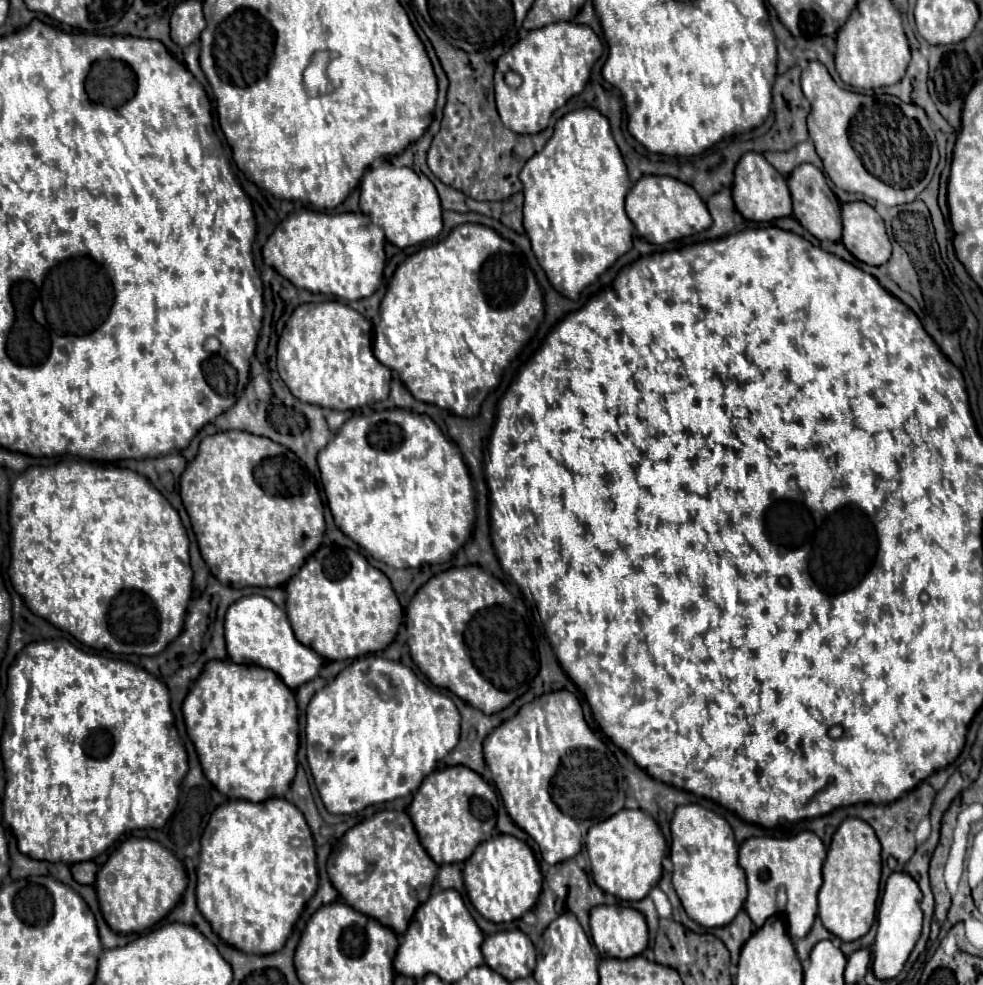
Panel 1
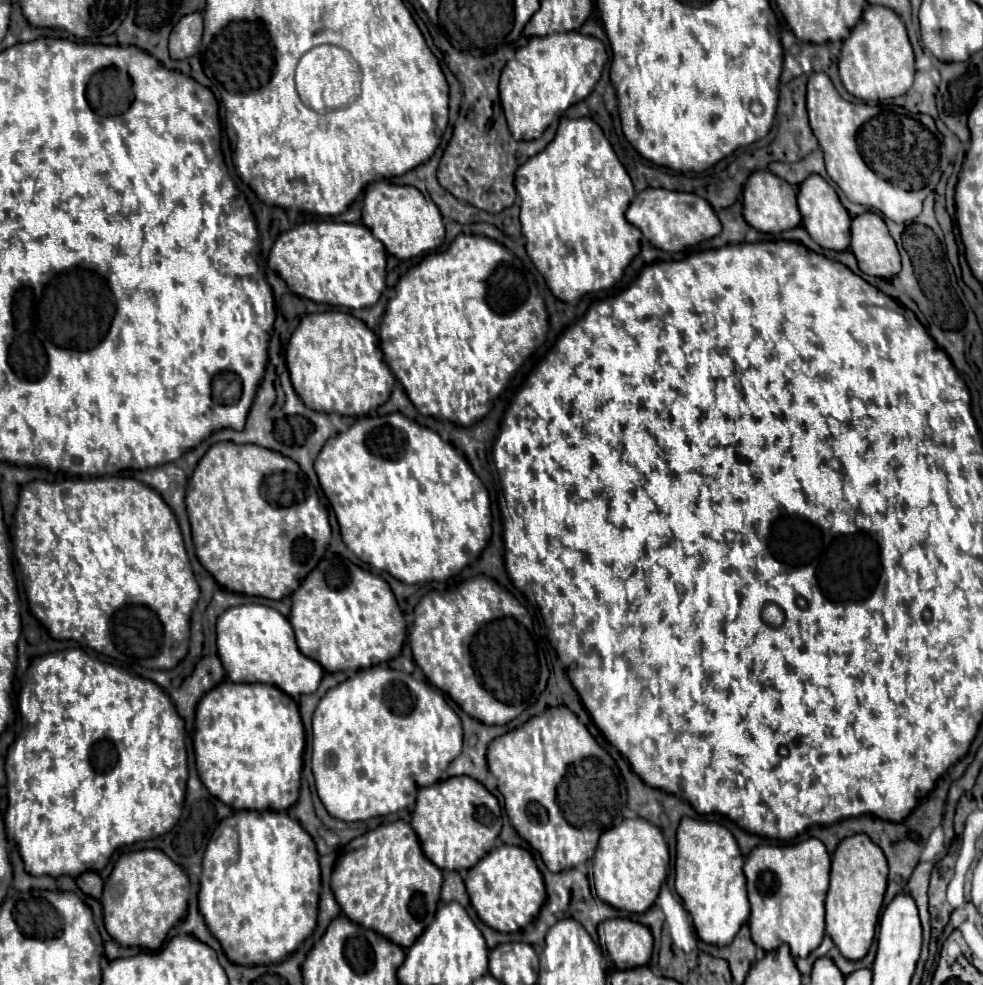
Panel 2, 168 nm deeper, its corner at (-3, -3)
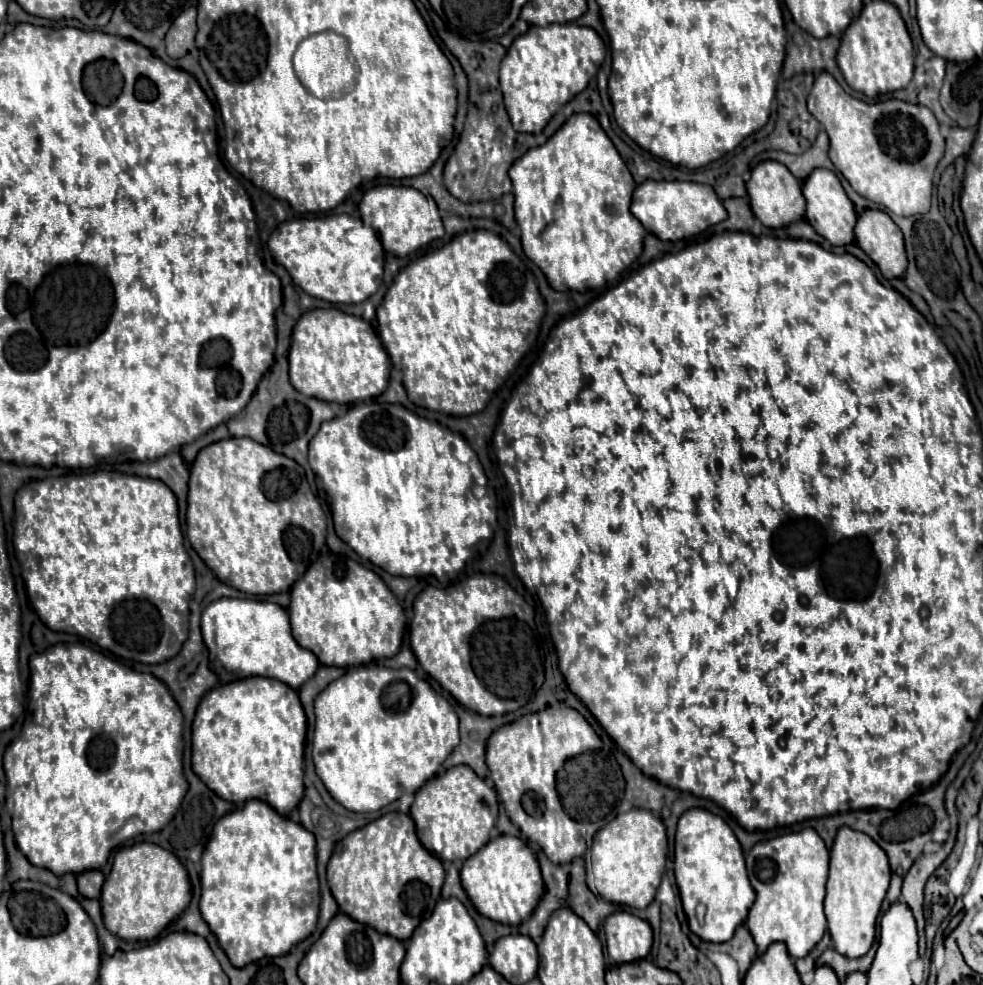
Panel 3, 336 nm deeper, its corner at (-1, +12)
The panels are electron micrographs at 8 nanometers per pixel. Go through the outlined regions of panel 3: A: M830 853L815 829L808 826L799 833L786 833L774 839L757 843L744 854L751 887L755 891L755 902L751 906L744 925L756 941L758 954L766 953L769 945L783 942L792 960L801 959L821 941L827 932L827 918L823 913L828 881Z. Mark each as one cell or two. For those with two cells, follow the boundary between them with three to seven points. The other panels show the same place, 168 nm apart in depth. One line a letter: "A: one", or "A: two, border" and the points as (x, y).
A: one

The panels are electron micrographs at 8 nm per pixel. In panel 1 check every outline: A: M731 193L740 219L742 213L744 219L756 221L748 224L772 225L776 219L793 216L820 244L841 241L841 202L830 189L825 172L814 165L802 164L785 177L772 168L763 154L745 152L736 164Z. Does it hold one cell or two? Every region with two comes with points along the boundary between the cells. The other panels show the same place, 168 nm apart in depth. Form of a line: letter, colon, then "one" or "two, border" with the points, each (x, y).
A: two, border (786, 177), (790, 196), (793, 215)

